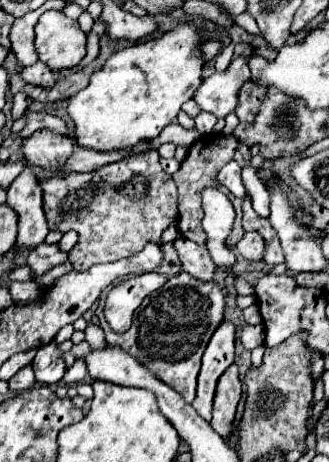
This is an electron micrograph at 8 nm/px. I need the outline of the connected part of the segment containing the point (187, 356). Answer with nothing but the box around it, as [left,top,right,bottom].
[98,273,224,403]

